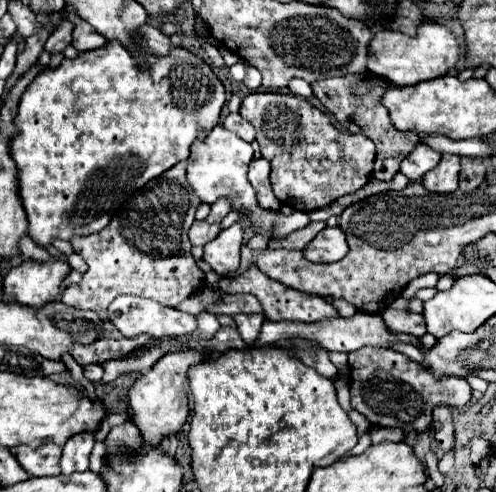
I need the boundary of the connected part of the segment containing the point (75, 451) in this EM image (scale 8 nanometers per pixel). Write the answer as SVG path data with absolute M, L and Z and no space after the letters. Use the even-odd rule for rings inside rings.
M80 433L80 435L74 435L70 441L66 441L62 449L62 459L60 459L62 473L72 475L76 471L86 471L92 447L94 447L92 433Z

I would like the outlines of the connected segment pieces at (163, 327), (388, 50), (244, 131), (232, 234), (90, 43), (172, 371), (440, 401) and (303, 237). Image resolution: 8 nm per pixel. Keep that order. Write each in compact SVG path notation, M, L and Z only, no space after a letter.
M120 295L116 297L110 307L108 307L108 319L114 323L114 327L122 335L148 335L150 339L160 339L160 337L180 337L180 335L190 335L196 329L196 317L190 313L182 313L174 307L158 305L156 301L144 299L144 297L134 297L134 295Z
M438 23L418 25L416 37L398 31L376 31L368 45L368 71L388 79L394 85L416 85L428 79L436 79L448 73L458 61L458 43L450 29Z
M230 113L226 119L224 119L224 127L228 131L234 131L238 137L242 137L244 141L252 143L254 141L254 127L250 123L246 123L238 113Z
M234 223L232 227L220 231L220 235L204 247L204 261L220 277L232 275L240 265L240 247L244 241L242 227Z
M66 9L64 11L66 17L72 19L74 23L74 37L72 37L72 47L78 51L90 51L90 49L98 49L102 43L106 43L106 39L86 21L82 21L74 11Z
M176 351L176 353L166 353L150 371L146 371L130 389L128 393L128 405L134 411L132 419L140 427L146 449L158 447L160 441L182 429L182 425L188 419L190 407L188 407L188 395L186 395L186 379L188 379L188 369L192 365L198 365L200 361L206 359L206 353L202 351Z
M366 347L348 355L352 407L376 427L400 427L406 433L416 429L422 433L432 423L430 413L434 407L464 407L472 399L472 387L466 379L446 377L442 381L434 381L430 373L400 351Z
M310 221L310 225L306 225L300 231L294 231L282 239L271 239L268 243L268 249L286 248L302 251L312 241L312 237L316 237L316 233L322 231L324 227L326 227L326 221Z

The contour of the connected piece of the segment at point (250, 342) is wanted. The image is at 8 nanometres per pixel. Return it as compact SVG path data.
M234 315L234 319L236 319L238 331L240 331L240 337L244 339L244 343L248 347L254 347L254 343L258 341L260 327L266 321L266 317L260 317L260 315Z

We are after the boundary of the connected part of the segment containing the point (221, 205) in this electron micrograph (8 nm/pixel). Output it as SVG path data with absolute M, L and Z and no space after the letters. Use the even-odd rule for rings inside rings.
M226 199L216 201L216 203L212 205L212 211L210 211L210 215L206 217L206 221L208 221L208 223L220 223L220 221L228 215L228 211L230 211L230 201L226 201Z

